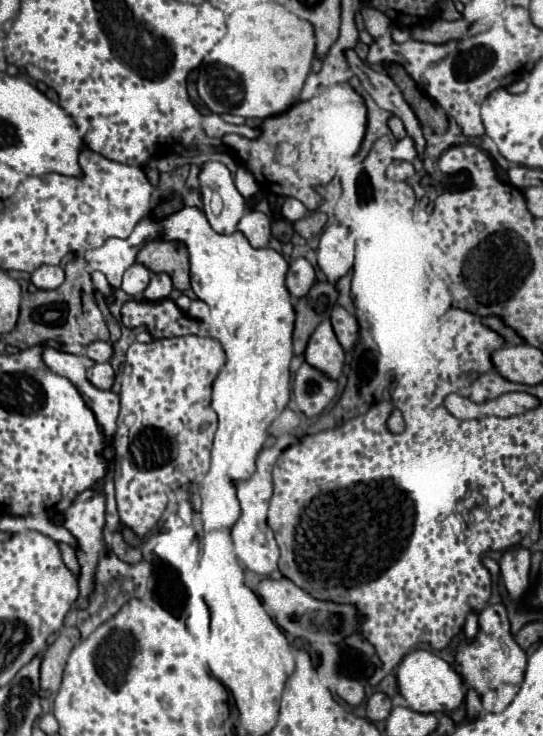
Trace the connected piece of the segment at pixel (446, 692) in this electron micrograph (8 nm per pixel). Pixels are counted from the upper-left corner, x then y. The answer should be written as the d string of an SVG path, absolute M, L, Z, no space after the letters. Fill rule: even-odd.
M414 650L412 654L408 654L398 666L396 678L398 678L398 690L406 698L408 706L422 714L454 712L464 700L460 674L446 660L428 650Z

